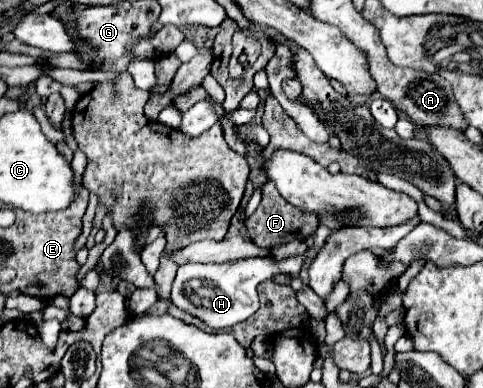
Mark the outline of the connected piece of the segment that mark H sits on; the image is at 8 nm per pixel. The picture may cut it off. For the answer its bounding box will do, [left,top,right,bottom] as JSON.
[171,252,307,328]

